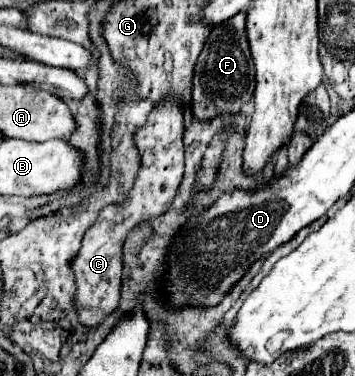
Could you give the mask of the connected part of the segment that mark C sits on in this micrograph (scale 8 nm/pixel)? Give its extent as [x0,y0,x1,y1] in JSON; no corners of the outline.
[73,97,183,327]

